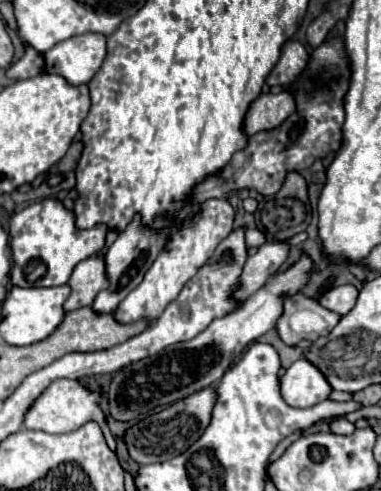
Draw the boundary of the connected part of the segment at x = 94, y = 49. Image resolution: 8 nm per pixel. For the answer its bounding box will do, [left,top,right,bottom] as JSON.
[43,33,105,85]

